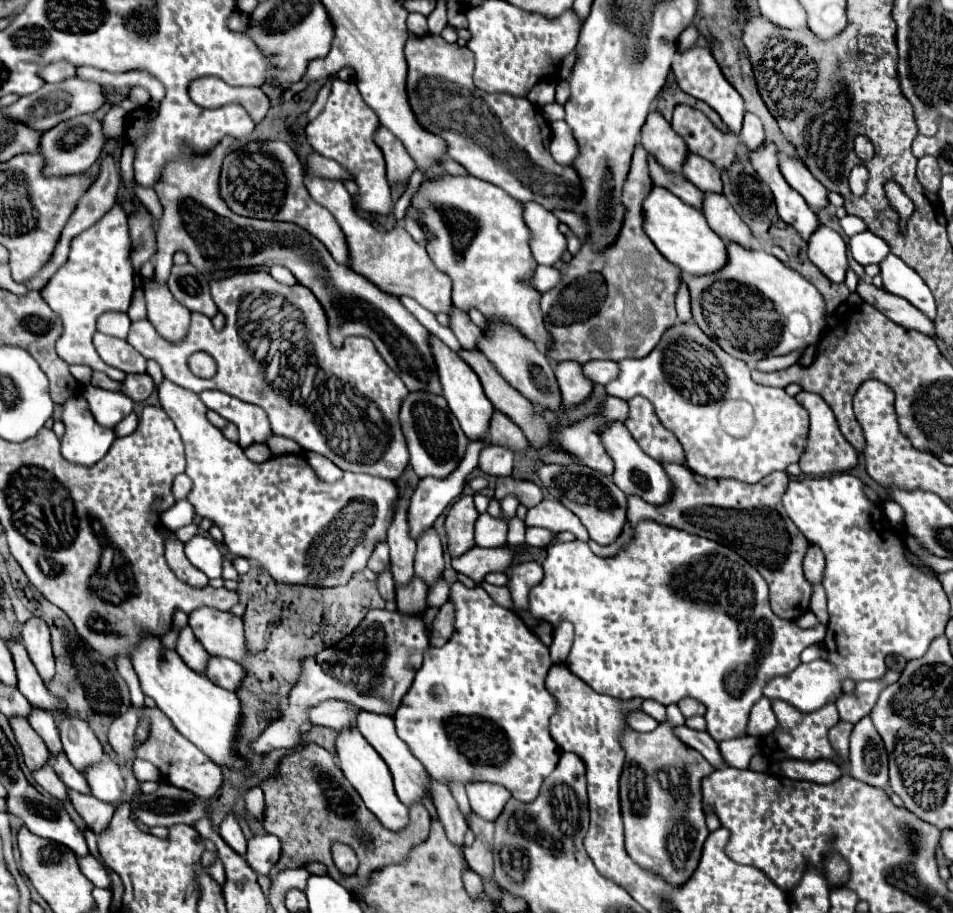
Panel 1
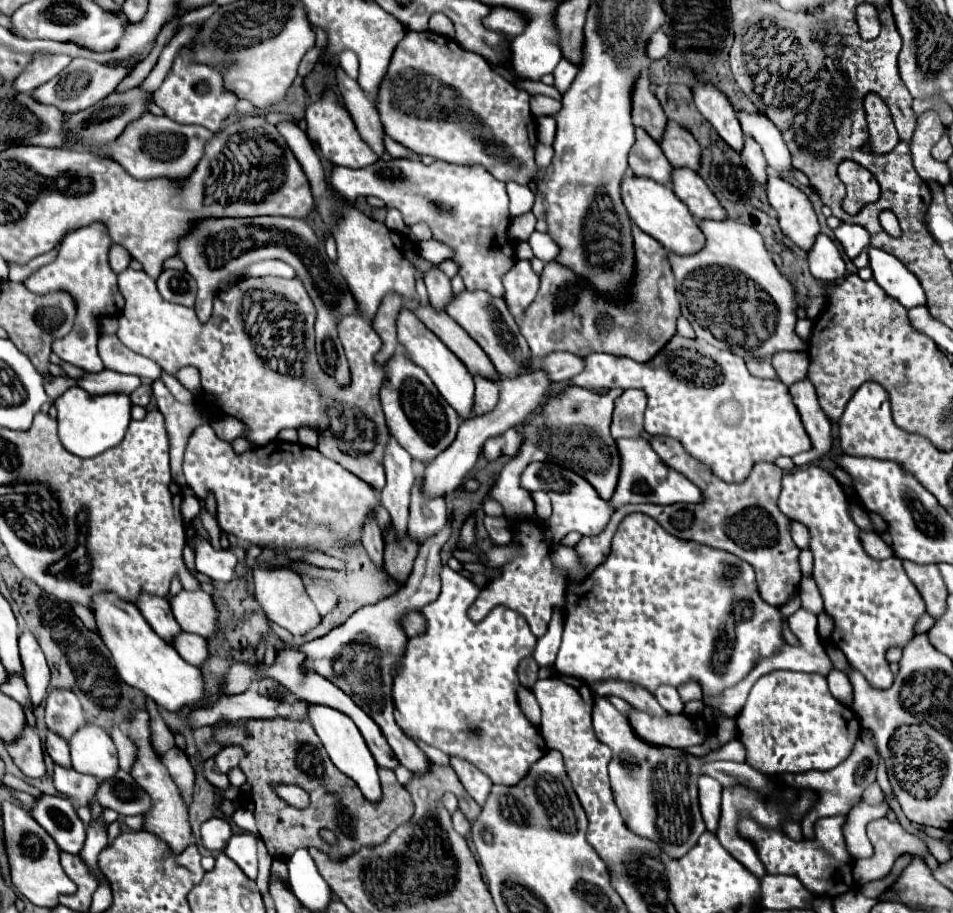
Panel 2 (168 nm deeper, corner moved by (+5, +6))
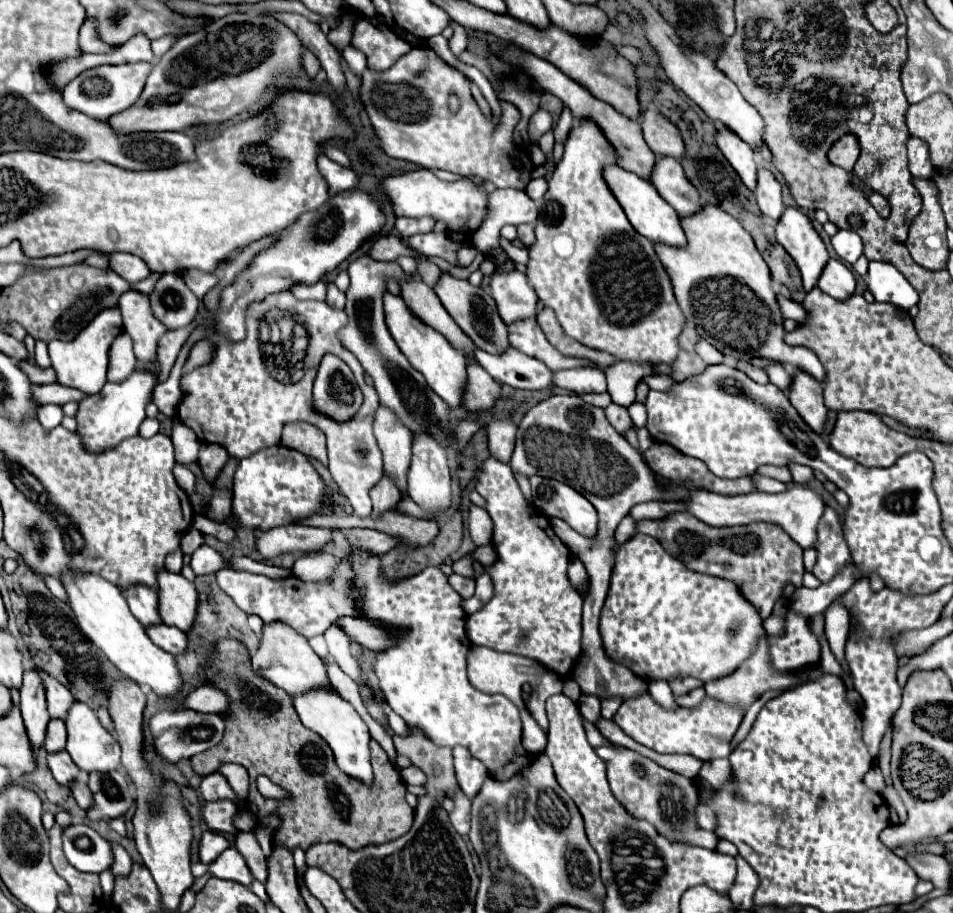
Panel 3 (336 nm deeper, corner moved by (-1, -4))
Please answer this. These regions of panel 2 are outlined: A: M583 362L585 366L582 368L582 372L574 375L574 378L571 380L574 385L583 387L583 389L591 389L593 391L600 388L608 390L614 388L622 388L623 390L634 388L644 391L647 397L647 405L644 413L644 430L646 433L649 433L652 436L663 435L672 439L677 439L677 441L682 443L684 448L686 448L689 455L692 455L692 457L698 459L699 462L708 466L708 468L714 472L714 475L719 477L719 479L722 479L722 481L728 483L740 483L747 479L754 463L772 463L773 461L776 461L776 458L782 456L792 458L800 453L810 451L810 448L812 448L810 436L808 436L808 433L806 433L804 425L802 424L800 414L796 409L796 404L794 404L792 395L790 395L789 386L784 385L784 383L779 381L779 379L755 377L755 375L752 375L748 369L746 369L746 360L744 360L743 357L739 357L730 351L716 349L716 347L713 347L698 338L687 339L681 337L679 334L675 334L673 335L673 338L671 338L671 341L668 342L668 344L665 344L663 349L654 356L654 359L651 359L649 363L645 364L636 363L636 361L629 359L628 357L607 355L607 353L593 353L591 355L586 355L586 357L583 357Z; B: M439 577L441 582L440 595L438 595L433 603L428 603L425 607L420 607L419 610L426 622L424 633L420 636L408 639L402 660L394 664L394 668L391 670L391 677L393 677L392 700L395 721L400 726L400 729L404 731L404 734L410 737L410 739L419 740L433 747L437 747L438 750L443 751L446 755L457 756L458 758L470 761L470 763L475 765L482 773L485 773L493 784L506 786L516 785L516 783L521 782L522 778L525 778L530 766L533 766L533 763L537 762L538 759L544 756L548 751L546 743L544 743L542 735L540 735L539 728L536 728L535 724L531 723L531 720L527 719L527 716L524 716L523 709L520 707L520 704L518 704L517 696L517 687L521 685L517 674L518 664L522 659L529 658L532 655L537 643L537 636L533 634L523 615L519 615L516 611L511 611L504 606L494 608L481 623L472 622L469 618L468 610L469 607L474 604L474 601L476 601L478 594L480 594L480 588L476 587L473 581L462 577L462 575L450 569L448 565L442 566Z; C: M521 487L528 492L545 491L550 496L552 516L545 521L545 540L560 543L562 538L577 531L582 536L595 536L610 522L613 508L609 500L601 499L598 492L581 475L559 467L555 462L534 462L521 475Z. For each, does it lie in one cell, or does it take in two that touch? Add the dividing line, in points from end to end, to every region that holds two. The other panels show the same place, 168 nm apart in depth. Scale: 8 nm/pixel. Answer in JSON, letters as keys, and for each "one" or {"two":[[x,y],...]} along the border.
{"A":"one","B":"one","C":"one"}

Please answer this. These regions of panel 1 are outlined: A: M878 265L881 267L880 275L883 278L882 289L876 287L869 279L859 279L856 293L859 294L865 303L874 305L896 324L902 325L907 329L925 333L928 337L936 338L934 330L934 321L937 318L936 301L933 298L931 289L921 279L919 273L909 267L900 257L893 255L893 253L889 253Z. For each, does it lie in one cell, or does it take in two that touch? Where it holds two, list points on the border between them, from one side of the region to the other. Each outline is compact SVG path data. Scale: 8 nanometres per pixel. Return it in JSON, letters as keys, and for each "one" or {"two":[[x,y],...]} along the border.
{"A":{"two":[[882,288],[908,300],[933,321]]}}

